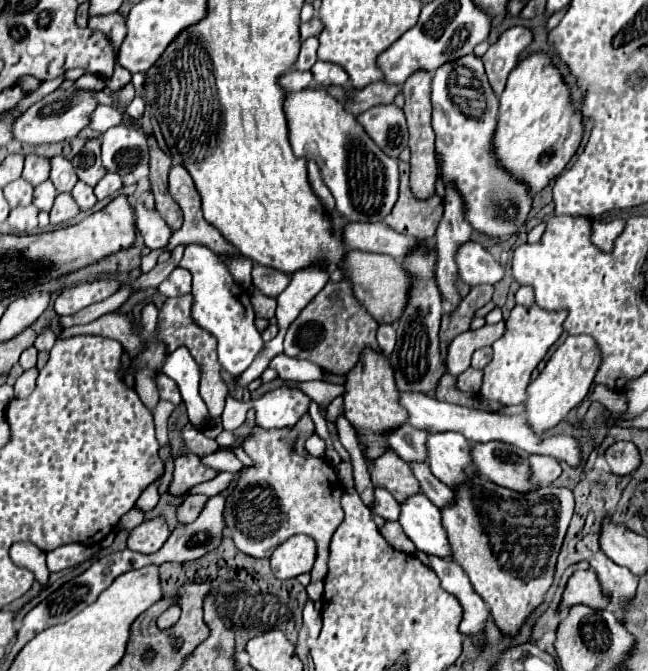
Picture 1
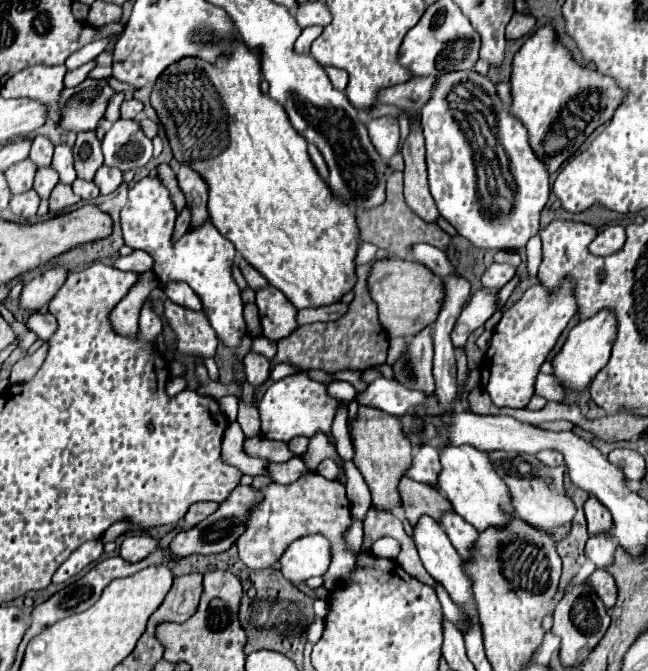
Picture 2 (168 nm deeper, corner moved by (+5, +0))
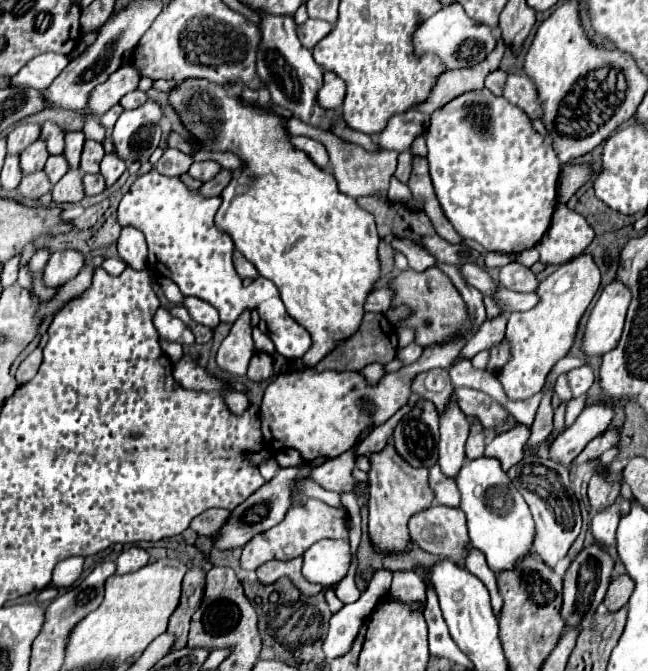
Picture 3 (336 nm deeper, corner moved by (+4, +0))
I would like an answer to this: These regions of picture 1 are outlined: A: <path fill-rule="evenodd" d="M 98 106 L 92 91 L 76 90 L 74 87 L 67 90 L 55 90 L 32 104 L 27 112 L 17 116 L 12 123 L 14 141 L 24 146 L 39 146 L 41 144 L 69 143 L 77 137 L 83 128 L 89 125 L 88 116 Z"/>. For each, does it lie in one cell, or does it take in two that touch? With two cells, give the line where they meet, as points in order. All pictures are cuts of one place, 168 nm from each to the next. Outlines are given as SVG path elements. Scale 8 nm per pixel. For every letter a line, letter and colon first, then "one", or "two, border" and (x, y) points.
A: one

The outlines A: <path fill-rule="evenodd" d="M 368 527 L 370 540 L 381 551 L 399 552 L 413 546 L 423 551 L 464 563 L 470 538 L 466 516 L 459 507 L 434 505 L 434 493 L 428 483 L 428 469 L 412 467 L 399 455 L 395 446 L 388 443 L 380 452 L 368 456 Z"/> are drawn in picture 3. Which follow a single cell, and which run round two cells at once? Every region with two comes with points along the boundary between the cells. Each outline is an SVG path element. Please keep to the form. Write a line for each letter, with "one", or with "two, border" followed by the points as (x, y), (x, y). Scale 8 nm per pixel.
A: two, border (432, 503), (429, 507), (416, 511), (409, 517), (407, 528), (411, 543)

